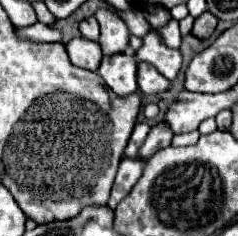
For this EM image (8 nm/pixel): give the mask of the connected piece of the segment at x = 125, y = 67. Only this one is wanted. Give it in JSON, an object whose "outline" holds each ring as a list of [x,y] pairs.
{"outline":[[[131,51],[119,53],[117,57],[103,57],[97,73],[103,77],[105,85],[117,93],[117,97],[127,97],[135,93],[137,87],[137,59]]]}

